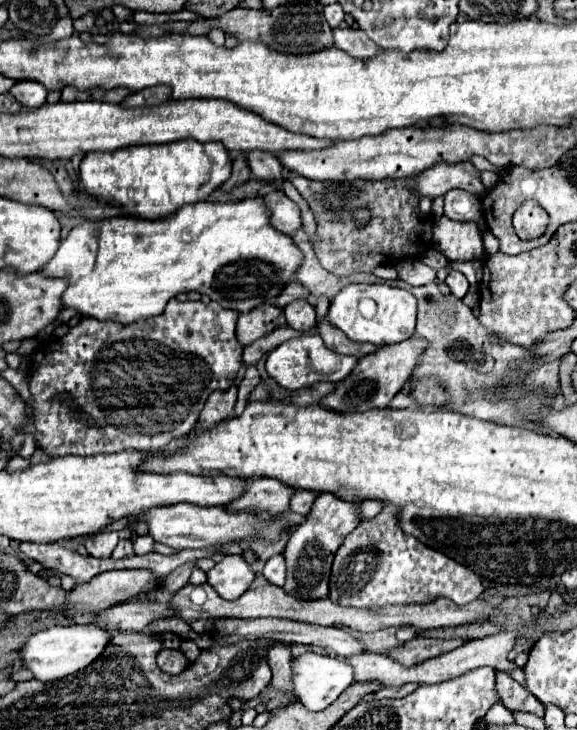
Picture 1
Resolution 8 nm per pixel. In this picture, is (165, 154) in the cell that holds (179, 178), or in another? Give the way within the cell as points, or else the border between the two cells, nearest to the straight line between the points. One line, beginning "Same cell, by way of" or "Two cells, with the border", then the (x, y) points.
Same cell, by way of (172, 166)

